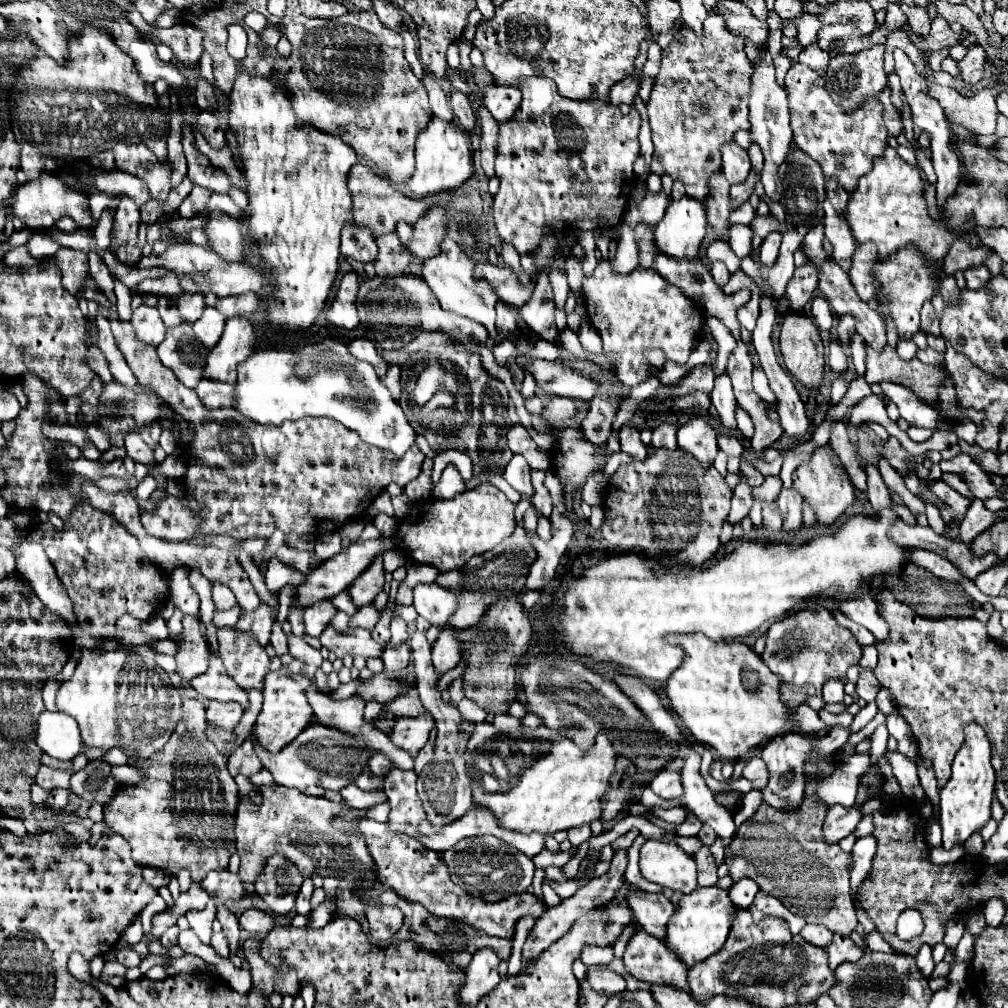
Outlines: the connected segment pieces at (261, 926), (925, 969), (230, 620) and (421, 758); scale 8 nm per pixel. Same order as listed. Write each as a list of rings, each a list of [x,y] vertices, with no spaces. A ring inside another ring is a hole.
[[[249,908],[239,916],[239,924],[243,930],[247,930],[251,936],[265,936],[277,926],[277,918],[269,912]]]
[[[923,944],[923,946],[921,946],[921,950],[919,950],[919,954],[917,954],[917,966],[921,968],[921,972],[923,972],[925,976],[931,976],[935,962],[933,962],[931,946],[929,946],[929,944]]]
[[[237,606],[237,609],[234,610],[226,610],[226,611],[218,611],[214,612],[213,622],[217,628],[221,628],[223,626],[235,626],[239,620],[240,616],[240,607]]]
[[[429,740],[429,742],[421,748],[419,756],[415,758],[415,772],[419,774],[419,772],[421,772],[421,768],[433,760],[433,756],[435,756],[435,742],[431,742],[431,740]]]

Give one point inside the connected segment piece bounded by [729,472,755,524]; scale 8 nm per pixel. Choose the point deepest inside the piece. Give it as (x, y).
(742, 501)

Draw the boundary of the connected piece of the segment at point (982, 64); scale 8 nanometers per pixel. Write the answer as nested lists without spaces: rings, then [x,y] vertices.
[[[977,44],[969,46],[969,52],[959,62],[959,68],[961,68],[959,78],[965,80],[967,88],[973,88],[975,82],[981,80],[983,74],[987,72],[987,54],[985,54],[985,50],[981,46],[977,46]]]

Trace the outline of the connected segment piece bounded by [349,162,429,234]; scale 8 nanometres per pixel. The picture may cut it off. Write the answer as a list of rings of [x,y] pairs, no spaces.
[[[357,162],[351,172],[349,172],[349,192],[353,196],[353,214],[355,214],[355,222],[363,224],[367,228],[371,228],[373,234],[389,234],[395,230],[397,222],[407,222],[407,224],[415,224],[417,218],[421,218],[423,214],[427,214],[427,202],[423,198],[411,198],[401,194],[399,190],[391,188],[391,182],[381,176],[375,174],[367,164]]]

